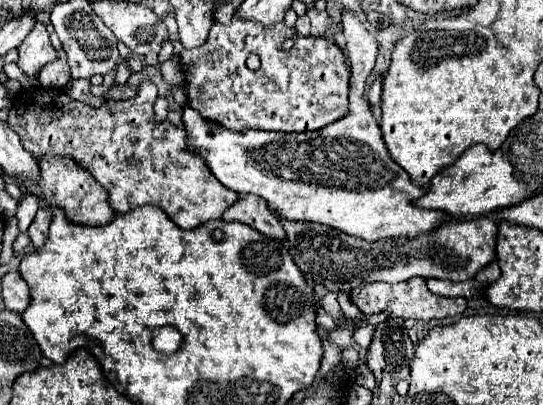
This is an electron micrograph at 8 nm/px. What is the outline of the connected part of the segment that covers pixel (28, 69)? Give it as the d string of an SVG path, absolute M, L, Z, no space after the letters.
M36 23L34 29L28 33L28 37L20 45L20 59L18 65L26 75L36 77L38 71L56 59L56 51L50 43L50 35L46 31L46 25Z

